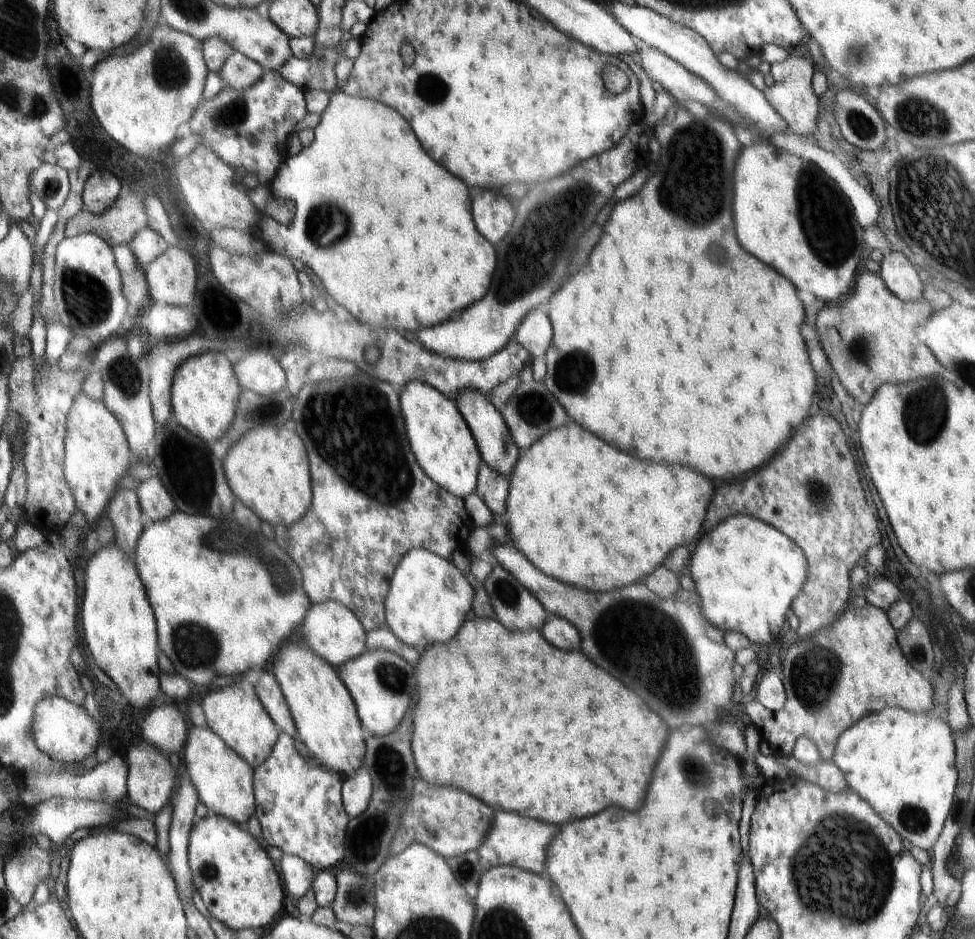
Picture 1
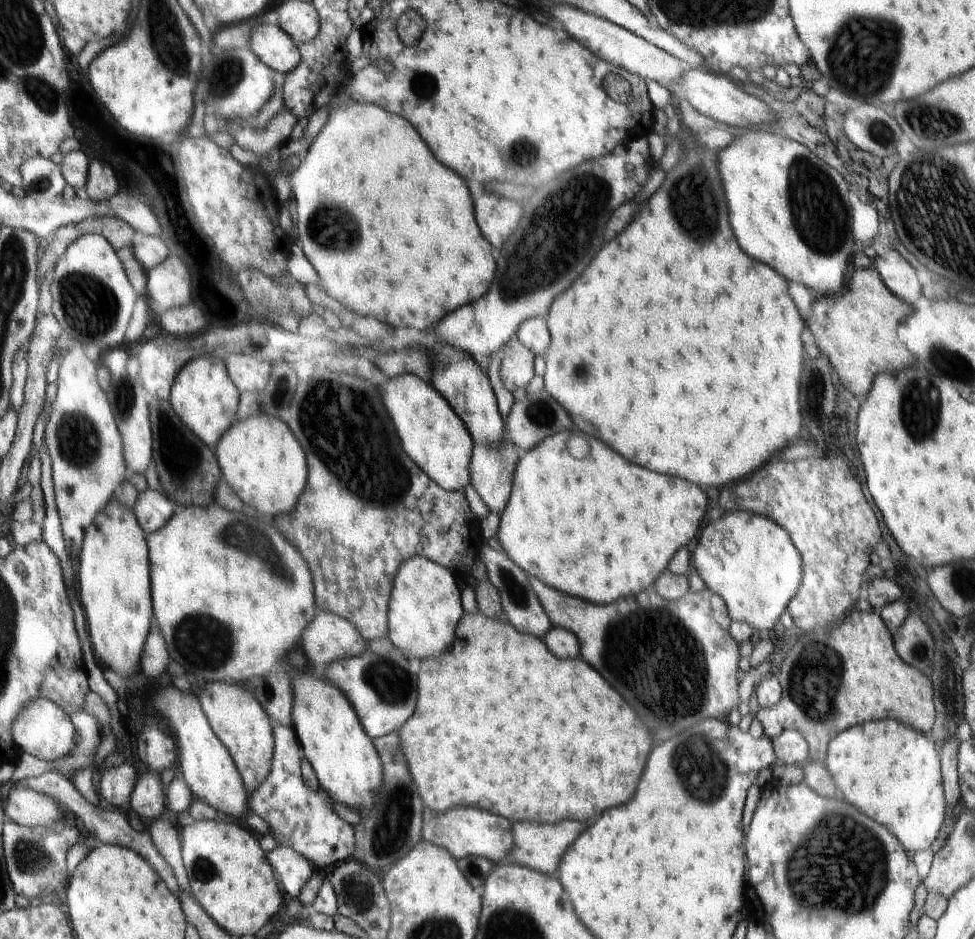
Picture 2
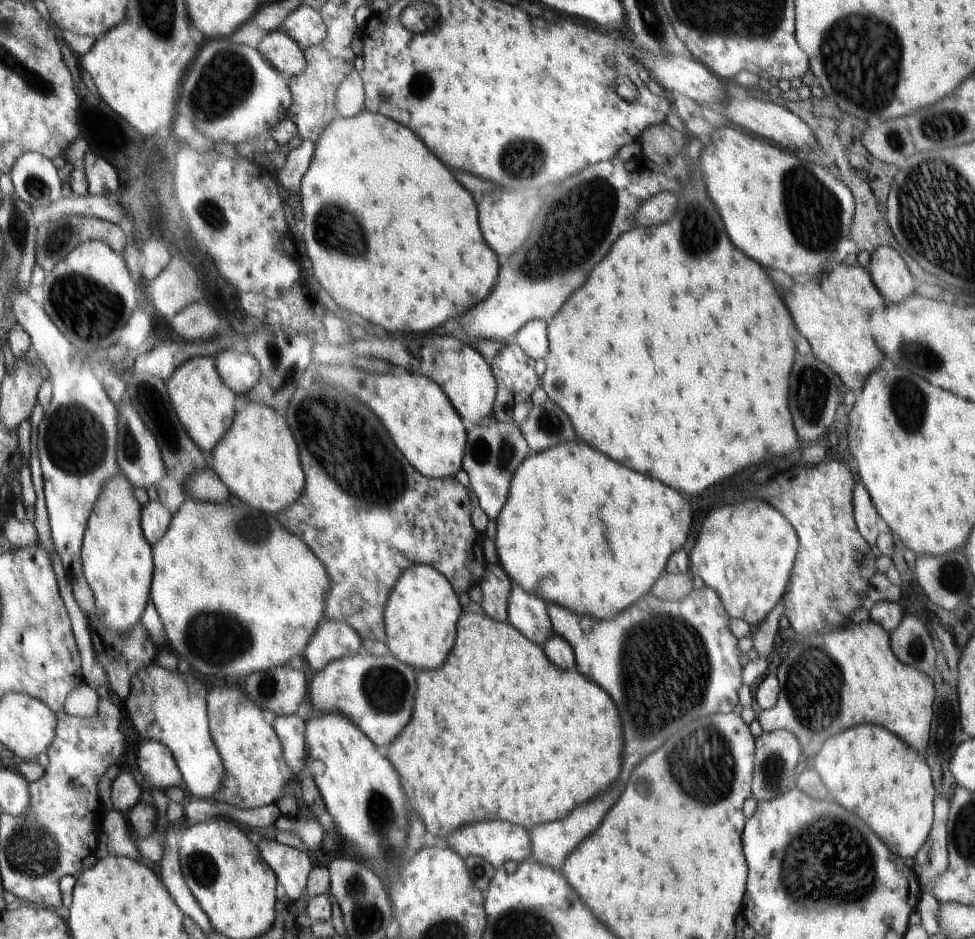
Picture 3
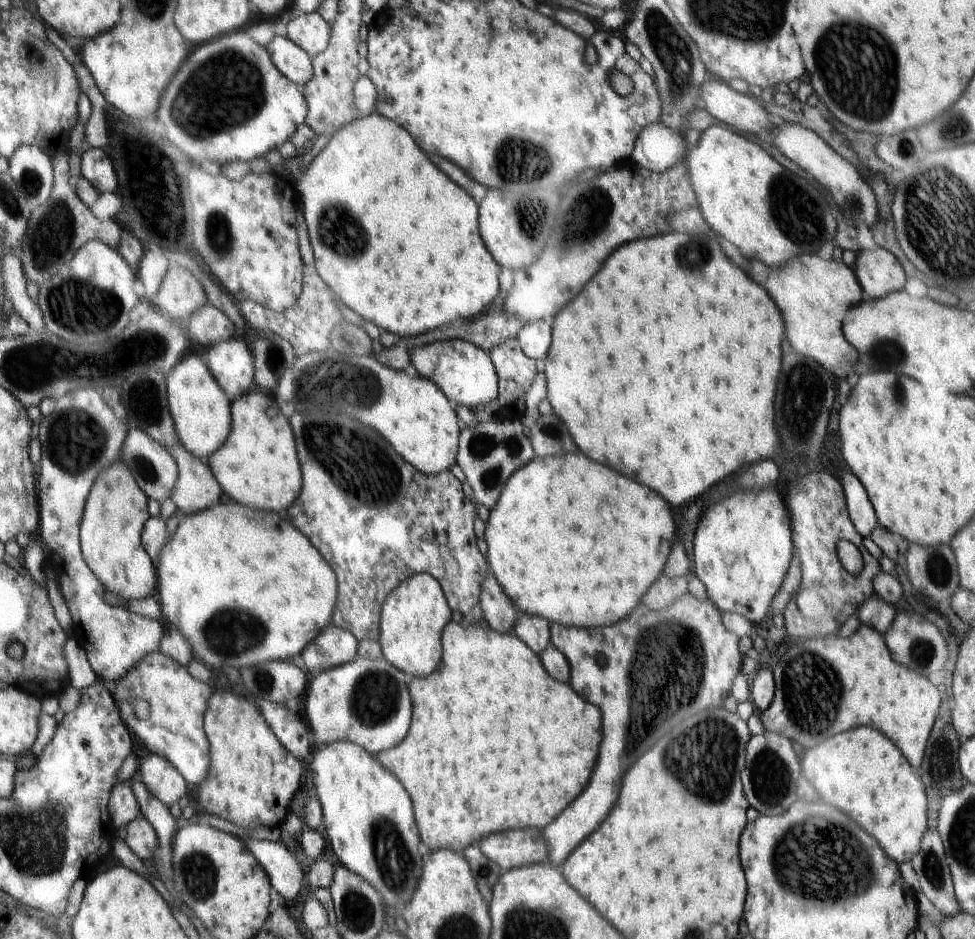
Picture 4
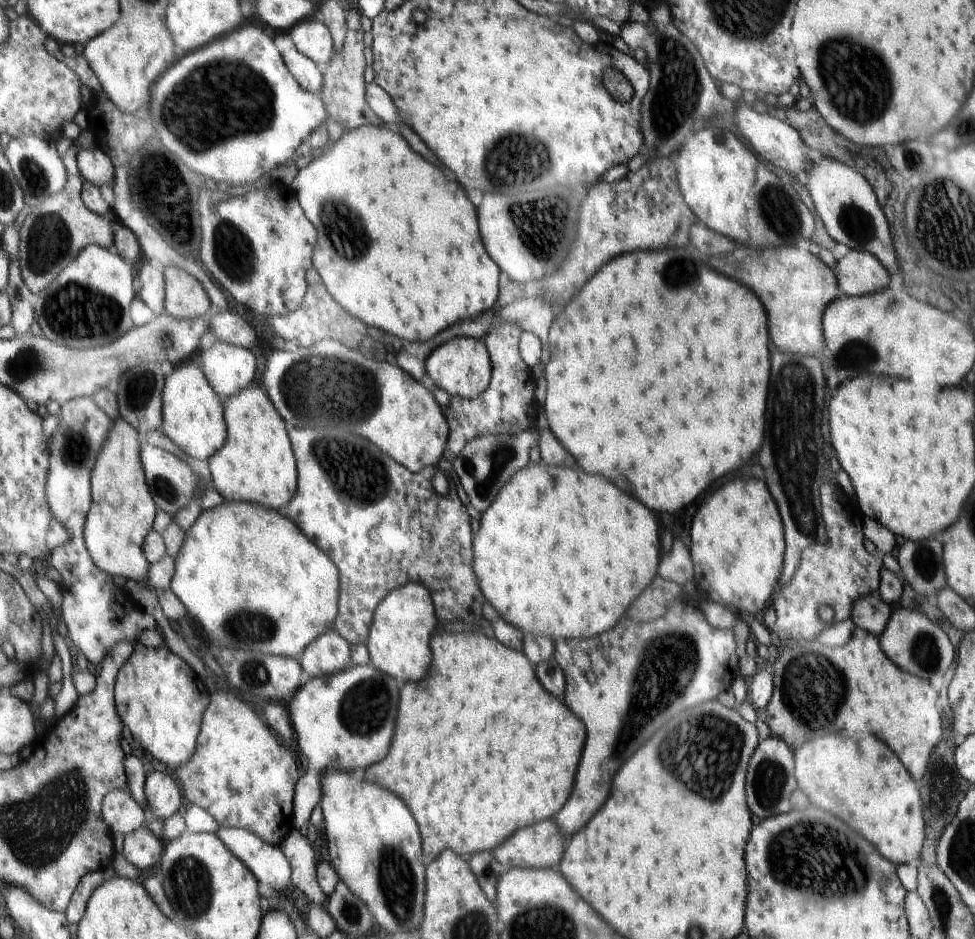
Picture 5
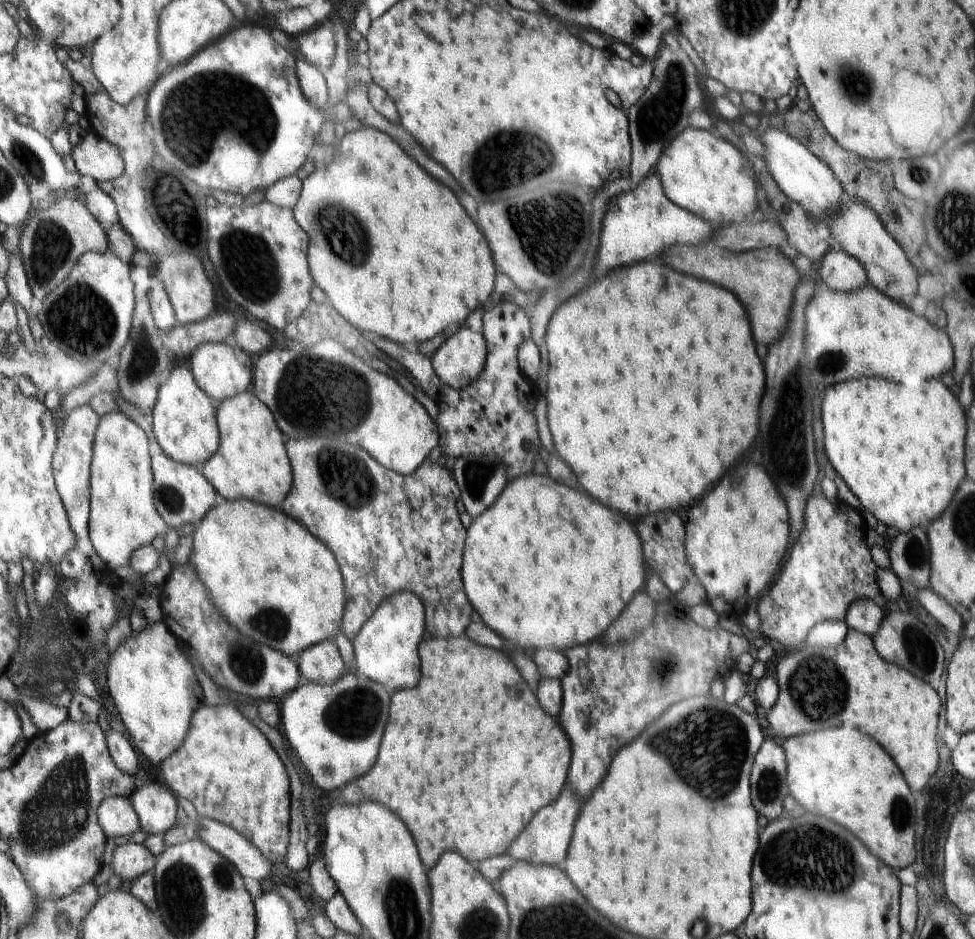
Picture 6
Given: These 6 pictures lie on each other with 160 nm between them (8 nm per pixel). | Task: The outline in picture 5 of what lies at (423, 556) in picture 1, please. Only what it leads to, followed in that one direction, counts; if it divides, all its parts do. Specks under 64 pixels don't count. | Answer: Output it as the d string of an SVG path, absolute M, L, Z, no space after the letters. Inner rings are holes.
M410 581L400 589L394 589L380 602L373 617L366 646L374 668L398 678L400 682L420 682L432 662L430 636L438 622L429 590L422 583Z

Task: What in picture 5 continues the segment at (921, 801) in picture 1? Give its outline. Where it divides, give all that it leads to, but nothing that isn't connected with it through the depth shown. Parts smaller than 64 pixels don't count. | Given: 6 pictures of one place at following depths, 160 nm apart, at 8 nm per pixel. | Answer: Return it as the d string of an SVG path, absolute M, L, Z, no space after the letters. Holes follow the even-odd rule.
M860 732L854 736L826 734L797 747L793 755L797 786L806 793L811 806L826 810L846 822L871 842L886 860L896 865L914 865L918 862L926 834L921 796L915 780L882 740L876 740L876 736L872 734Z

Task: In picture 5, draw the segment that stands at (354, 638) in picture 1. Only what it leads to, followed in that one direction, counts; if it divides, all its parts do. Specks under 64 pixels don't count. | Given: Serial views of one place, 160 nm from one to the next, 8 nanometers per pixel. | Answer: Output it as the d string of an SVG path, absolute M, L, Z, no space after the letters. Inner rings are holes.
M336 630L321 634L302 651L299 661L309 678L333 675L355 665L350 658L350 643Z

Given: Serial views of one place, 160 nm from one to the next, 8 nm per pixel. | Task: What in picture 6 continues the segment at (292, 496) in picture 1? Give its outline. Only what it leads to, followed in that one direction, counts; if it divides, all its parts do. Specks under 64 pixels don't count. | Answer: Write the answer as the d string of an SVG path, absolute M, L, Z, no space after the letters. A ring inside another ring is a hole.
M245 391L225 399L218 407L217 425L222 426L222 450L206 461L203 474L217 487L221 499L248 499L283 511L282 503L290 492L293 472L273 411L257 395Z

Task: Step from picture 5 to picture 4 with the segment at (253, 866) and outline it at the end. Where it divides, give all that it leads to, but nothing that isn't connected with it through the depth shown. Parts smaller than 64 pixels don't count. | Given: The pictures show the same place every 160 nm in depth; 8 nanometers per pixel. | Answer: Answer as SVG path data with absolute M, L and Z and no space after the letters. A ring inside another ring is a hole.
M246 839L244 843L264 867L266 874L269 875L269 881L273 883L278 894L286 900L295 898L304 880L304 872L300 864L302 856L296 855L280 840L272 842Z

